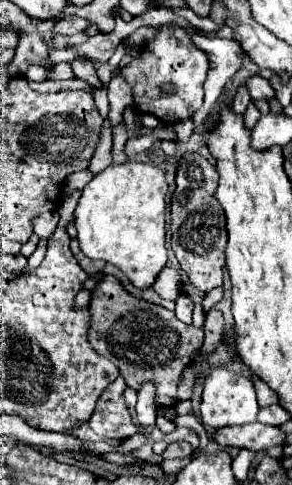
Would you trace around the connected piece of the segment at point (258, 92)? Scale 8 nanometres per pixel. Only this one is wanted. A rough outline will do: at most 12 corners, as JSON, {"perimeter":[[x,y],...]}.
{"perimeter":[[263,77],[245,81],[251,99],[275,97],[273,87]]}

